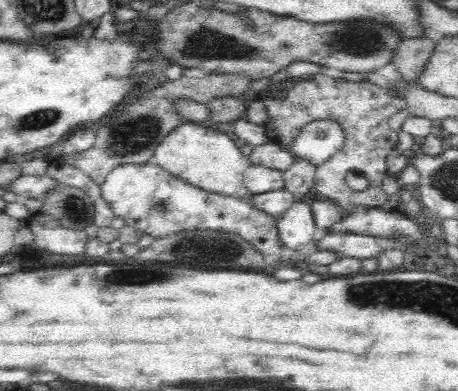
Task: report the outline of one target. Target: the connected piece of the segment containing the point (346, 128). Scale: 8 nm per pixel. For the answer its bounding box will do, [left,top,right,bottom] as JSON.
[262,71,407,216]

